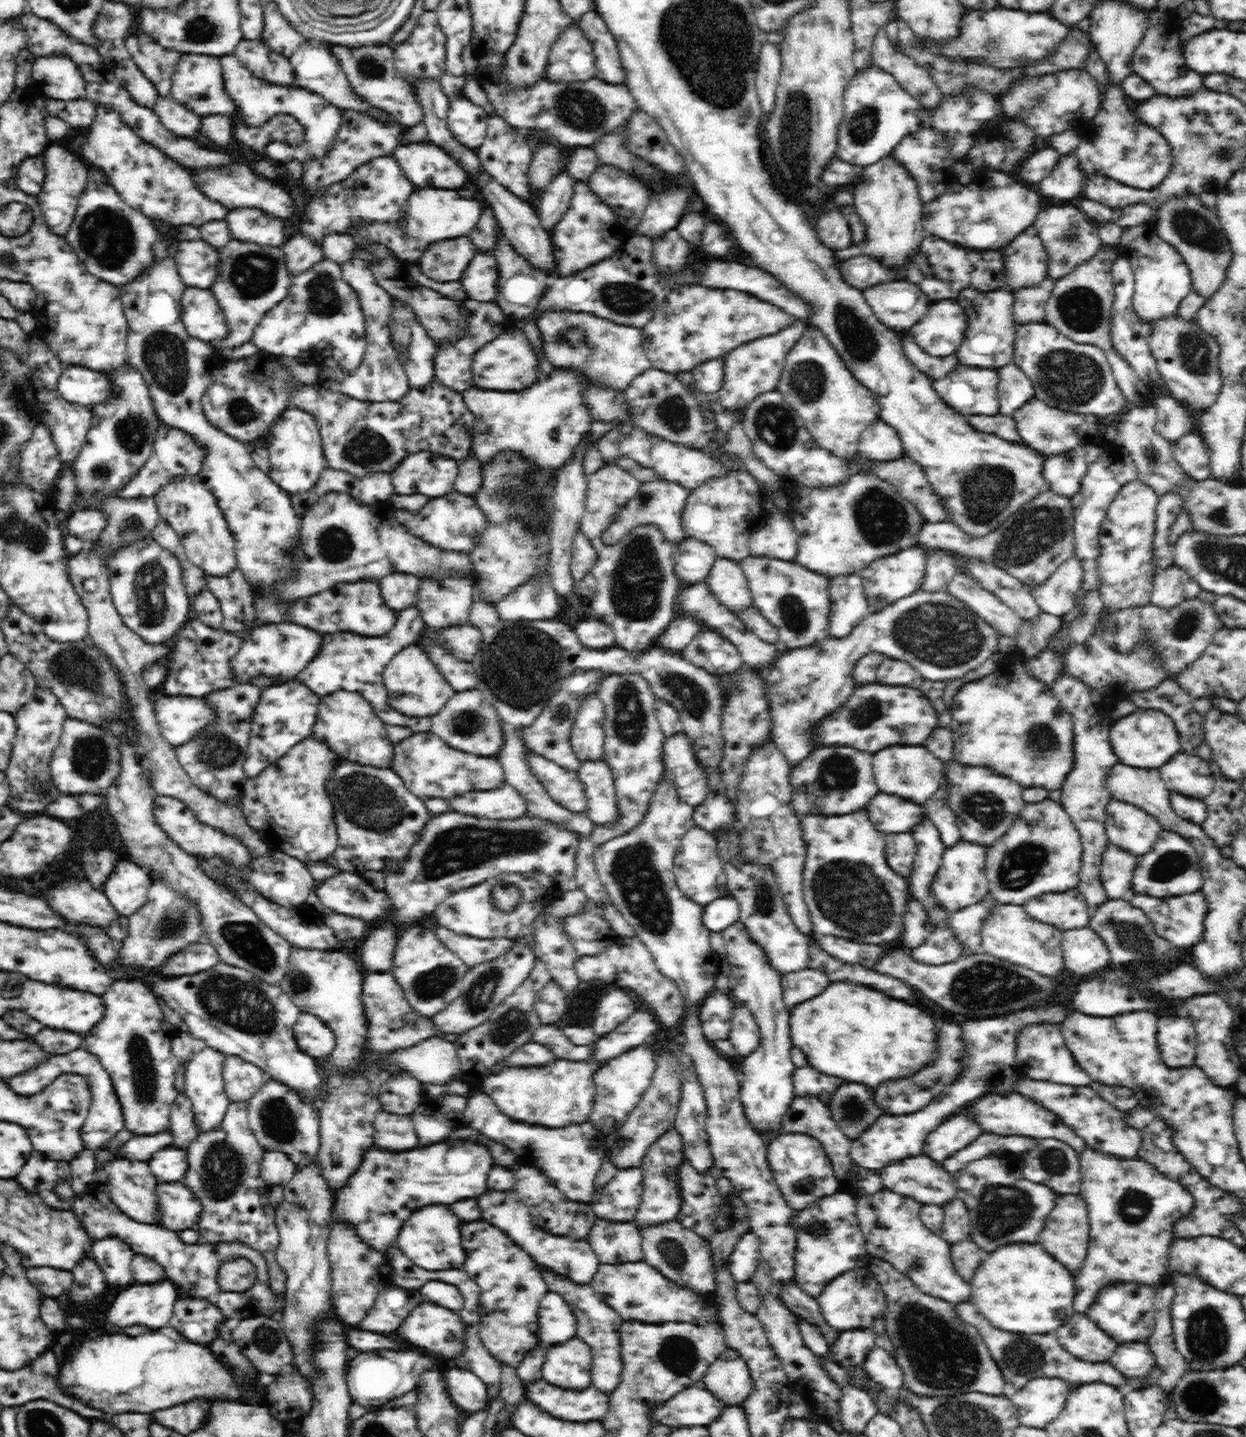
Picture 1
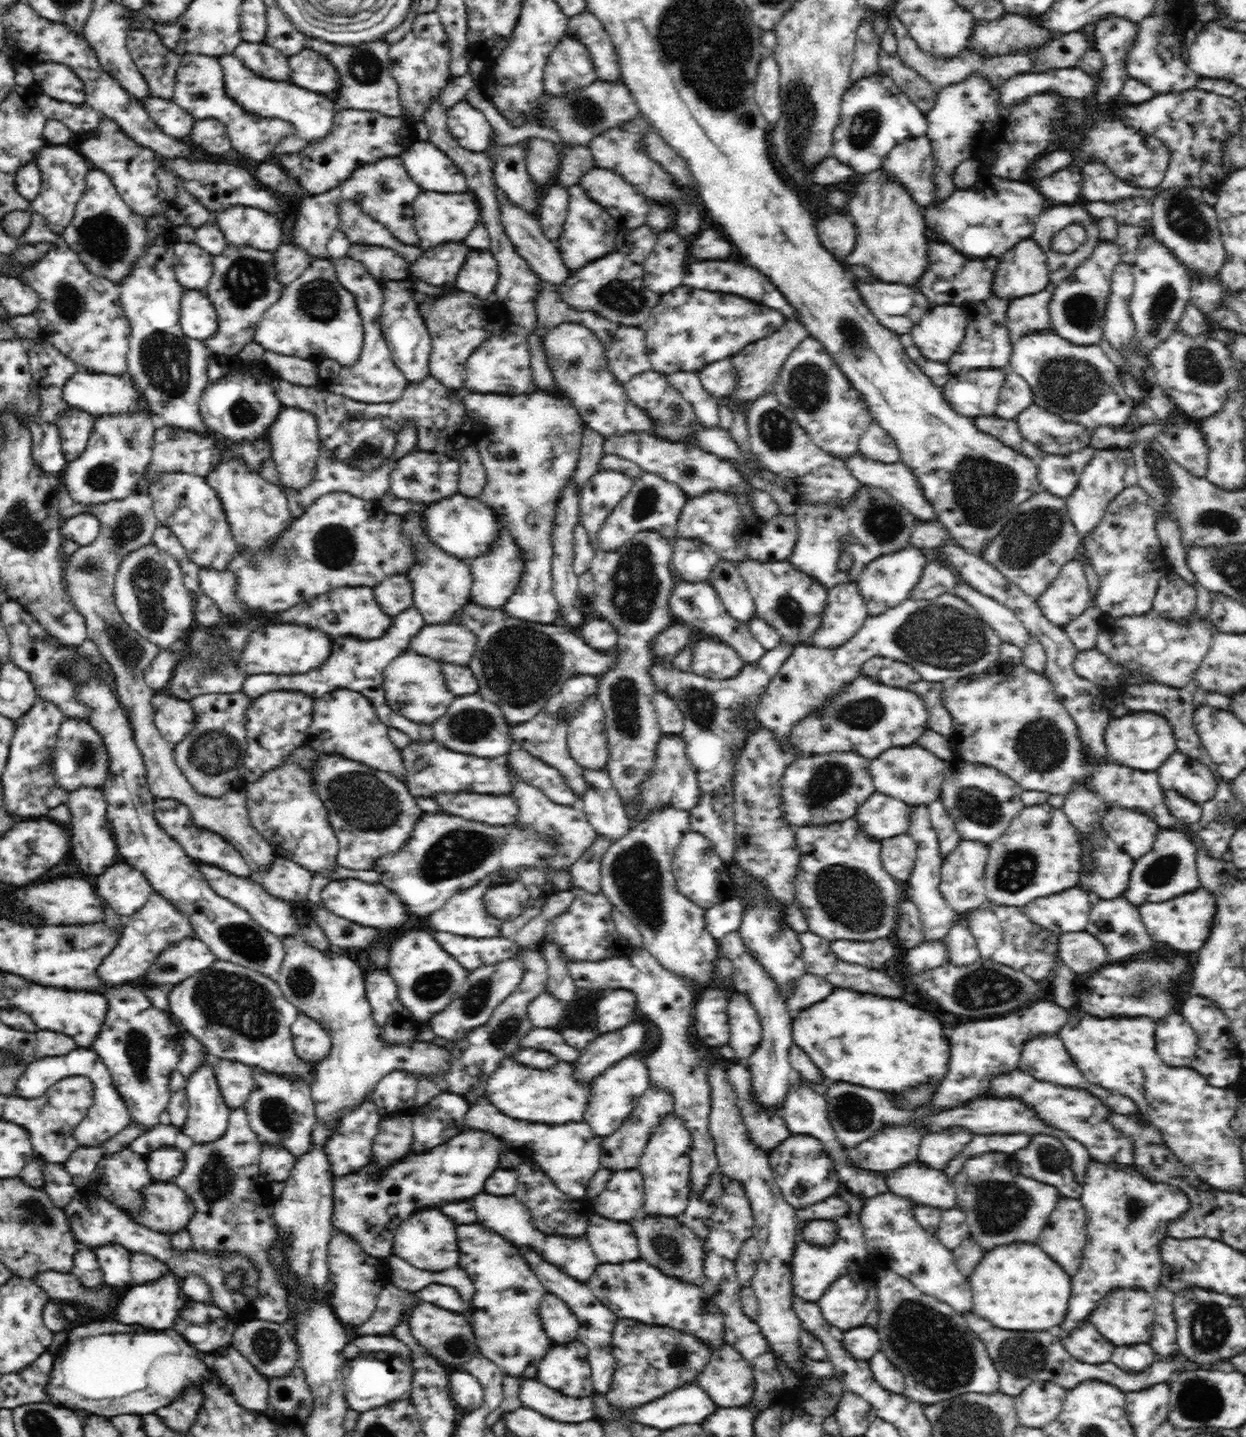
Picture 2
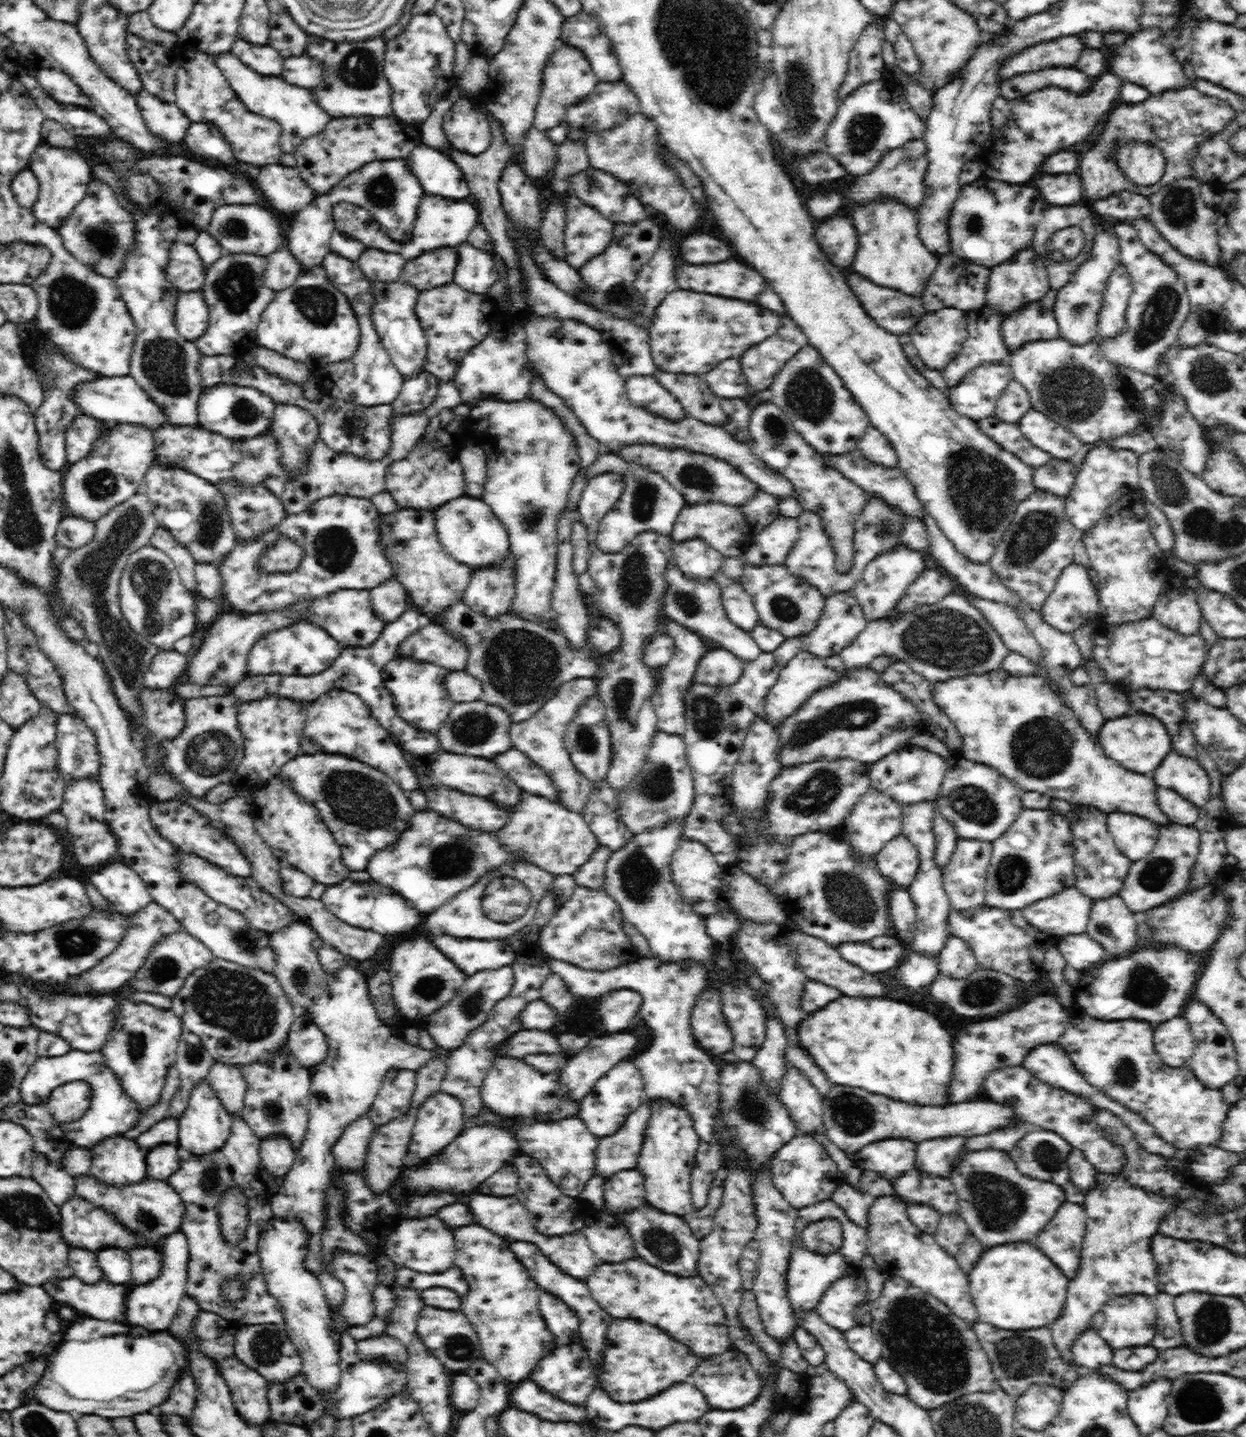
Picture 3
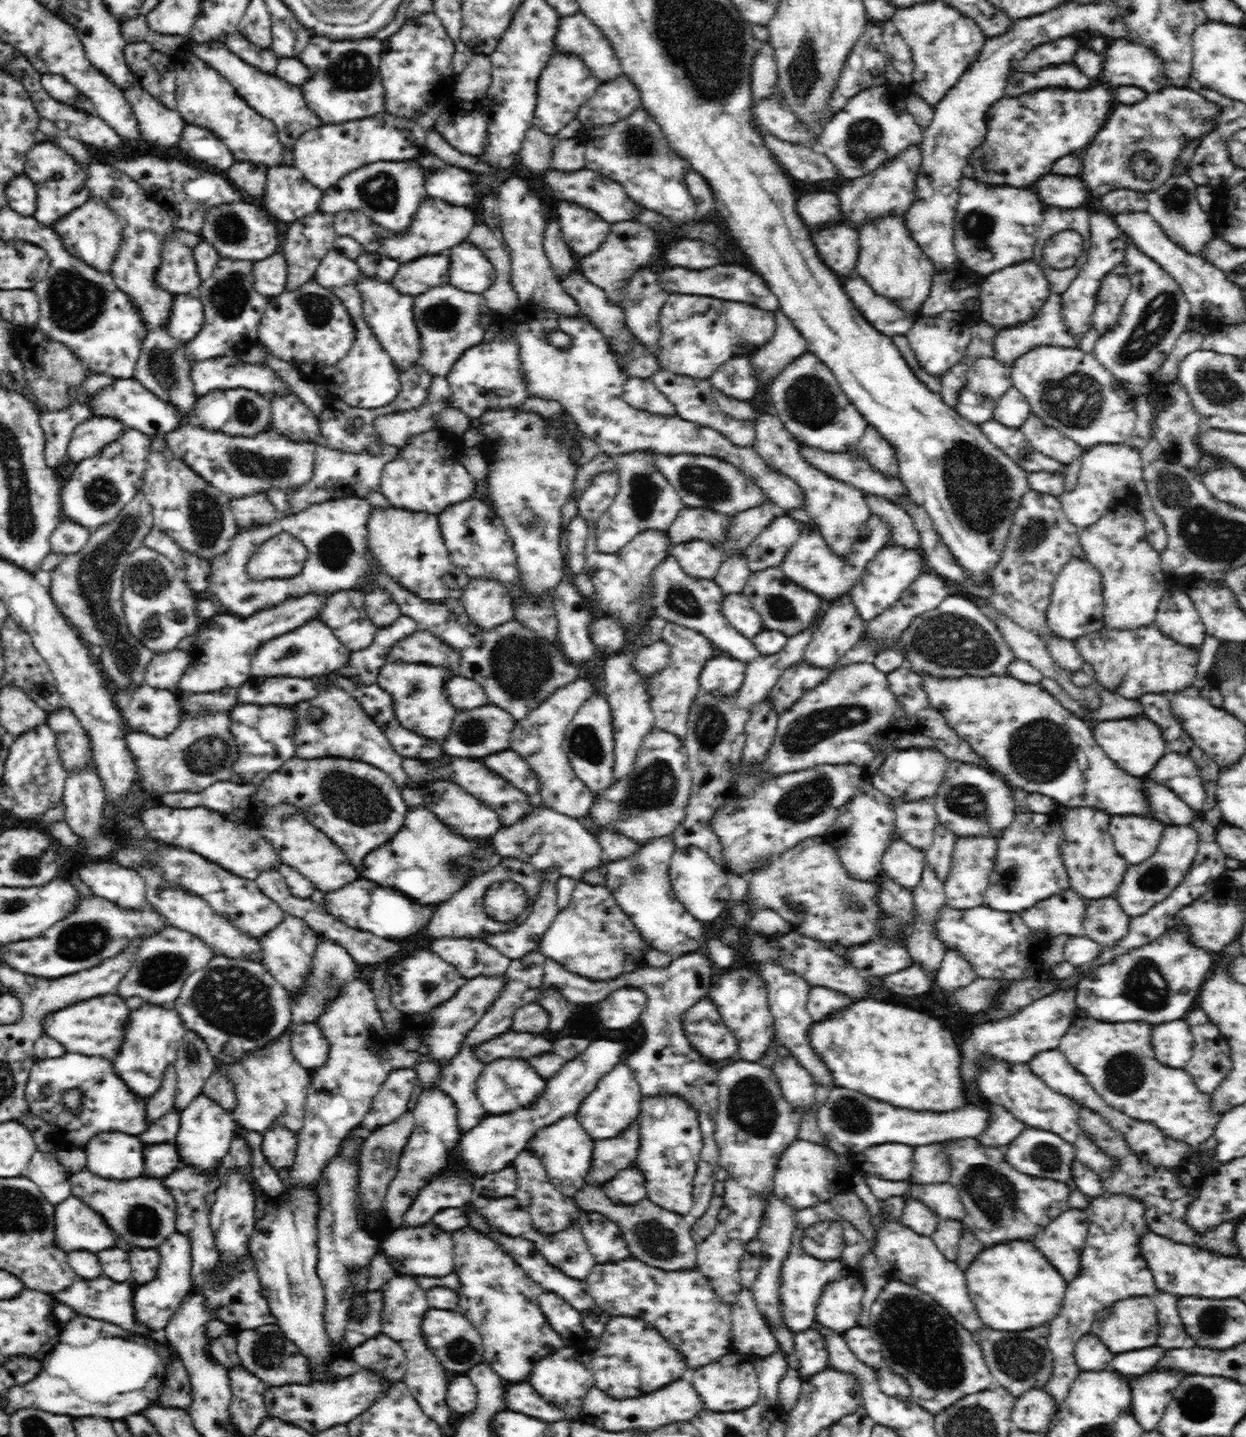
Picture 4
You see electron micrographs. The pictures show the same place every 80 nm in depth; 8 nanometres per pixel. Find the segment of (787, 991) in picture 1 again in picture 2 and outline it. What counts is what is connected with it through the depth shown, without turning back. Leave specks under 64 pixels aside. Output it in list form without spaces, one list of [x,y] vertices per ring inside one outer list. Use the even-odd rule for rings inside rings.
[[[804,974],[796,982],[796,990],[785,1000],[786,1009],[790,1018],[796,1018],[802,1009],[809,1008],[814,1003],[821,1002],[832,994],[834,985],[821,976]]]

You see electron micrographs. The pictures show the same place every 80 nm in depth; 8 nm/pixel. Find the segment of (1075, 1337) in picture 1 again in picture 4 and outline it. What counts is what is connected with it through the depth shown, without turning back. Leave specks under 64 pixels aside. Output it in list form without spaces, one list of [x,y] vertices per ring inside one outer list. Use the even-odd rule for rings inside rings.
[[[1094,1334],[1076,1342],[1074,1357],[1081,1371],[1100,1371],[1110,1367],[1114,1354]]]

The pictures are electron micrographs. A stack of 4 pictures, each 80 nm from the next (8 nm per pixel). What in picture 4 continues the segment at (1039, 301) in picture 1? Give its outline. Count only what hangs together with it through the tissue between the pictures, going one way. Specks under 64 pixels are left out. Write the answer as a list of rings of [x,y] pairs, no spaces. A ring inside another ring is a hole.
[[[1051,292],[1044,304],[1040,306],[1039,313],[1034,318],[1026,322],[1020,322],[1019,325],[1000,329],[992,340],[992,345],[995,348],[993,359],[998,362],[1004,362],[1005,366],[1011,369],[1014,366],[1014,362],[1018,358],[1022,358],[1026,351],[1031,351],[1040,345],[1056,345],[1057,347],[1079,349],[1082,337],[1080,337],[1080,334],[1068,332],[1067,326],[1063,322],[1060,306],[1061,294]]]

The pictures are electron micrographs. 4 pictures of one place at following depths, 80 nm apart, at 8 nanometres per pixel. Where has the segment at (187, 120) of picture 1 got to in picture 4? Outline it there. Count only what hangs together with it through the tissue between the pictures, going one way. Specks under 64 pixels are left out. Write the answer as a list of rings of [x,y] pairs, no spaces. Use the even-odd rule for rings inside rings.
[[[139,84],[128,86],[123,92],[132,106],[144,142],[157,147],[175,146],[187,125],[180,113],[165,107]]]

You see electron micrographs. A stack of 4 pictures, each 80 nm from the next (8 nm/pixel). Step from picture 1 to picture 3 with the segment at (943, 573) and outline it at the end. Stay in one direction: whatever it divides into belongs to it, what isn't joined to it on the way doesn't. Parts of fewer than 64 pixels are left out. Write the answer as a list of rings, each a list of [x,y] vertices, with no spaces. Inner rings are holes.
[[[927,569],[906,589],[904,596],[898,600],[898,604],[884,618],[912,611],[915,607],[940,602],[941,598],[952,594],[954,590],[956,586],[950,580],[950,576],[940,570]]]

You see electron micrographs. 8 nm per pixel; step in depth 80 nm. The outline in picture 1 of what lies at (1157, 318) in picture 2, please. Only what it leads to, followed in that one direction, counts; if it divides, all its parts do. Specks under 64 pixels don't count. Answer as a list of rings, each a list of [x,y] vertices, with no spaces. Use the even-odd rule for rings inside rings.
[[[1150,221],[1147,224],[1149,225],[1126,228],[1122,232],[1120,242],[1114,246],[1119,256],[1124,257],[1132,265],[1135,274],[1132,309],[1136,311],[1140,323],[1145,328],[1146,338],[1149,336],[1149,323],[1162,317],[1178,314],[1179,302],[1193,291],[1191,272],[1182,255],[1154,232],[1154,222]]]

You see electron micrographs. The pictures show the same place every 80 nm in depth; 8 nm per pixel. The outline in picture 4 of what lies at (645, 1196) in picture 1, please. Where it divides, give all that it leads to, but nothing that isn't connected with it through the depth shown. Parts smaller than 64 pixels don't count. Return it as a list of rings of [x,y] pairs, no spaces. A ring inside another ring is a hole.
[[[677,1094],[643,1096],[635,1120],[639,1124],[640,1137],[635,1161],[645,1178],[647,1199],[670,1212],[688,1217],[693,1205],[693,1176],[703,1146],[695,1109]]]

